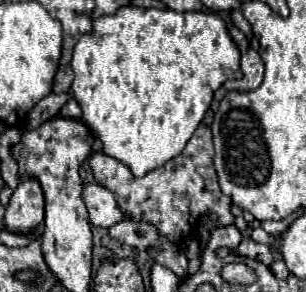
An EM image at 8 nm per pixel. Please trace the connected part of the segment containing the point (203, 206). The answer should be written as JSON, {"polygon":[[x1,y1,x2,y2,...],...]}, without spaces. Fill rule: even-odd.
{"polygon":[[199,124,179,156,175,156,161,168,147,172,141,180,137,180,123,162,103,152,95,152,91,156,91,170,95,180,103,188,113,192,117,206,129,220,141,220,157,226,159,234,173,244,195,238,195,230,203,216,215,216,219,220,219,226,235,224,235,216,231,214,231,198,221,192,217,182,217,172,213,166,211,128,205,124]]}

